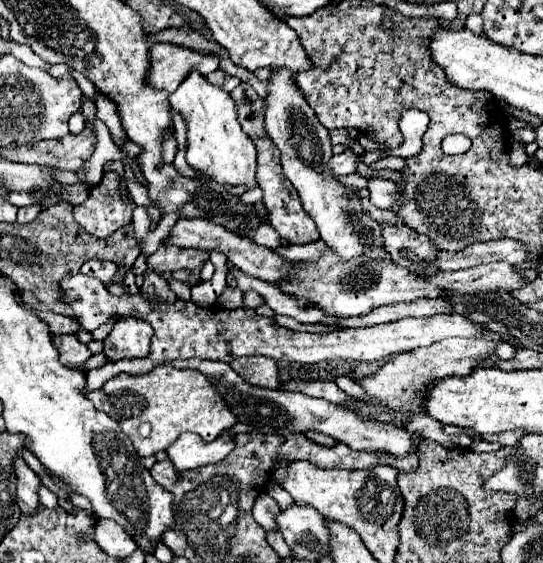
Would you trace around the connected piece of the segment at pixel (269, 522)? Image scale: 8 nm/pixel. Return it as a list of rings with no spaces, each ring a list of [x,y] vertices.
[[[262,492],[262,494],[256,498],[252,514],[254,514],[254,520],[256,520],[266,532],[278,530],[278,526],[276,526],[276,514],[278,514],[278,512],[280,512],[280,508],[278,508],[276,500],[274,500],[270,494]]]

